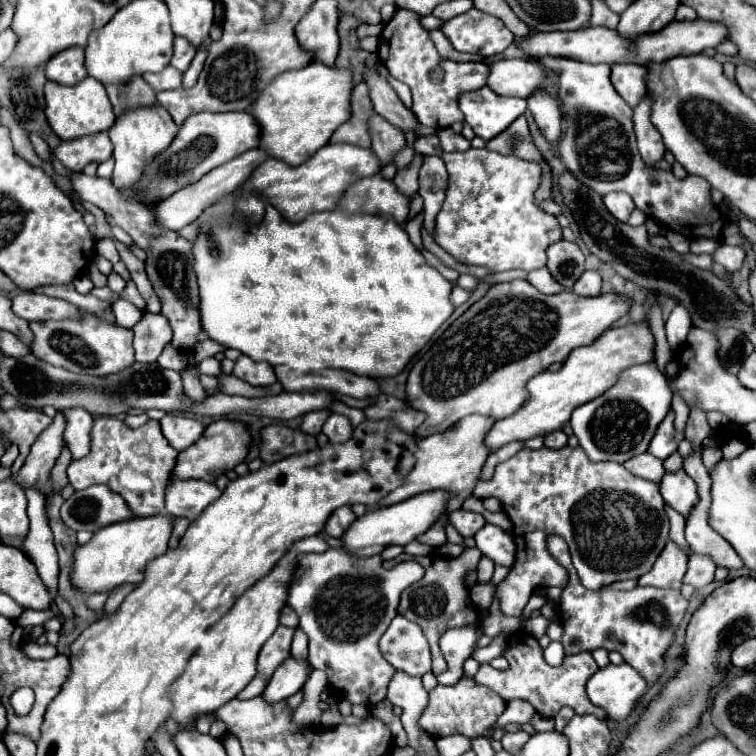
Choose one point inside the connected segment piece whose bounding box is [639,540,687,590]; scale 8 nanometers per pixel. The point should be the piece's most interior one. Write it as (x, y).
(668, 571)

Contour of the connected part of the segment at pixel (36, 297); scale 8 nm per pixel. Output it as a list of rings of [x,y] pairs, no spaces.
[[[19,292],[13,298],[13,312],[27,320],[27,322],[37,322],[37,320],[59,320],[59,318],[75,318],[79,316],[79,308],[69,304],[67,300],[59,298],[49,298],[45,294],[35,294],[35,292]]]

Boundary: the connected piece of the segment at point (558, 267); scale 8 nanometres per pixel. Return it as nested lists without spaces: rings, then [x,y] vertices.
[[[561,240],[547,248],[547,270],[565,288],[571,290],[577,278],[583,274],[585,256],[577,244]]]

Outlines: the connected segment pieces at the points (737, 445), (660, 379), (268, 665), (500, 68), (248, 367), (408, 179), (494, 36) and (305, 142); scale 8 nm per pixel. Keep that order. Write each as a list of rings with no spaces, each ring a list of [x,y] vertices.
[[[731,438],[731,440],[727,440],[727,442],[721,446],[723,458],[735,458],[735,456],[739,456],[745,448],[747,448],[747,442],[743,442],[741,438]]]
[[[655,362],[639,364],[625,370],[617,384],[601,394],[599,398],[579,406],[571,414],[571,426],[579,438],[579,446],[585,450],[589,460],[601,462],[611,460],[623,464],[625,460],[647,452],[647,446],[671,410],[671,388],[669,380],[657,370]]]
[[[279,626],[275,630],[275,634],[263,644],[261,652],[259,652],[259,668],[257,668],[257,676],[249,682],[249,686],[245,686],[237,698],[249,700],[255,698],[259,694],[263,694],[265,686],[269,684],[273,672],[277,670],[277,666],[291,654],[291,640],[293,640],[293,632],[295,628],[287,628],[287,626]]]
[[[503,58],[491,64],[487,86],[499,96],[527,98],[539,84],[545,84],[545,88],[557,98],[557,86],[553,80],[555,78],[547,76],[535,60]]]
[[[239,356],[239,360],[235,362],[233,374],[237,378],[249,382],[251,386],[269,386],[269,384],[277,382],[271,364],[267,364],[267,362],[253,362],[247,356]]]
[[[415,154],[415,160],[411,164],[411,168],[407,170],[399,170],[397,176],[395,176],[395,186],[401,194],[405,194],[409,200],[417,194],[419,190],[419,184],[417,184],[417,174],[419,174],[419,166],[421,166],[421,156]]]
[[[475,8],[443,22],[439,30],[447,36],[455,50],[479,54],[483,58],[501,54],[513,42],[513,34],[499,18]]]
[[[313,60],[301,70],[279,74],[267,90],[259,96],[259,102],[251,106],[251,114],[261,126],[261,146],[269,156],[287,162],[289,166],[303,164],[323,144],[329,144],[333,132],[345,124],[351,116],[353,74],[349,68],[327,66]]]

